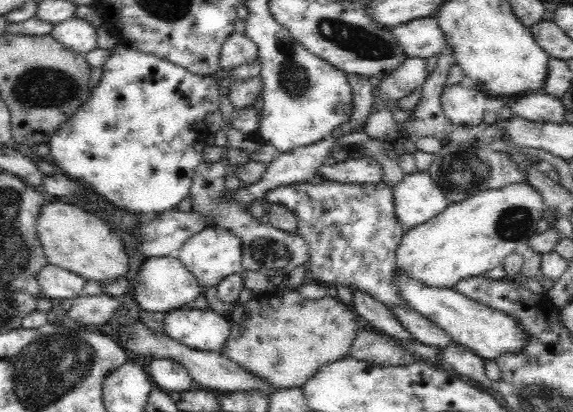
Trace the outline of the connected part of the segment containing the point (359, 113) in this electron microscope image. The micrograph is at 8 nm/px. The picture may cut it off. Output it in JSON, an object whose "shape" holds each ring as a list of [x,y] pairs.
{"shape":[[[346,72],[345,76],[352,89],[352,115],[349,116],[347,122],[341,123],[339,127],[333,129],[331,134],[333,138],[349,134],[351,130],[362,130],[363,124],[367,122],[367,118],[373,110],[373,104],[375,104],[374,88],[367,76],[349,75]]]}

